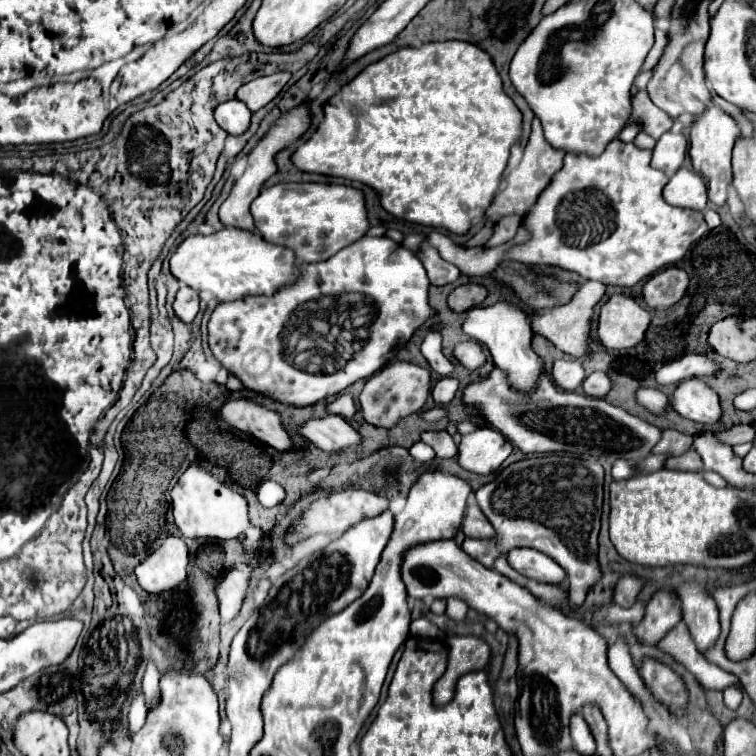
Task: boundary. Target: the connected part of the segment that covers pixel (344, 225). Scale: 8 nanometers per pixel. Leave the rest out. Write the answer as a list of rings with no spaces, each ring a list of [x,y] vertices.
[[[307,182],[275,184],[271,188],[263,188],[251,204],[251,214],[259,234],[267,242],[293,248],[297,260],[303,264],[329,260],[339,250],[361,240],[371,228],[365,194],[357,188],[335,184]]]

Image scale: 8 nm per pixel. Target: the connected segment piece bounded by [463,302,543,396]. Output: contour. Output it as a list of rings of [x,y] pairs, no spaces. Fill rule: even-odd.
[[[505,302],[487,306],[487,308],[477,306],[467,312],[463,332],[489,348],[489,352],[495,360],[495,366],[505,374],[505,380],[513,392],[517,392],[521,396],[531,396],[537,390],[543,362],[531,348],[531,336],[533,336],[531,322],[519,308],[505,304]]]

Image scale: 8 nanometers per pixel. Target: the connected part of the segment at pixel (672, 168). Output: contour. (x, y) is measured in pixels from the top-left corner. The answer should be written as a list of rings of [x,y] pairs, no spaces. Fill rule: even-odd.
[[[665,132],[665,136],[661,136],[653,148],[653,168],[665,172],[667,176],[673,176],[685,160],[687,154],[687,140],[683,134],[673,134],[673,132]]]

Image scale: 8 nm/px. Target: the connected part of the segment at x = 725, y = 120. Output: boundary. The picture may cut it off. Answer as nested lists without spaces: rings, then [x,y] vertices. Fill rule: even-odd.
[[[709,104],[707,112],[701,114],[693,128],[691,128],[691,146],[689,146],[689,156],[693,162],[693,168],[697,174],[701,174],[707,182],[707,194],[709,194],[709,202],[715,206],[723,206],[727,202],[727,188],[733,180],[733,172],[731,172],[731,154],[735,148],[735,142],[741,138],[739,126],[735,124],[735,120],[731,116],[727,116],[725,112],[721,112],[717,106]]]

